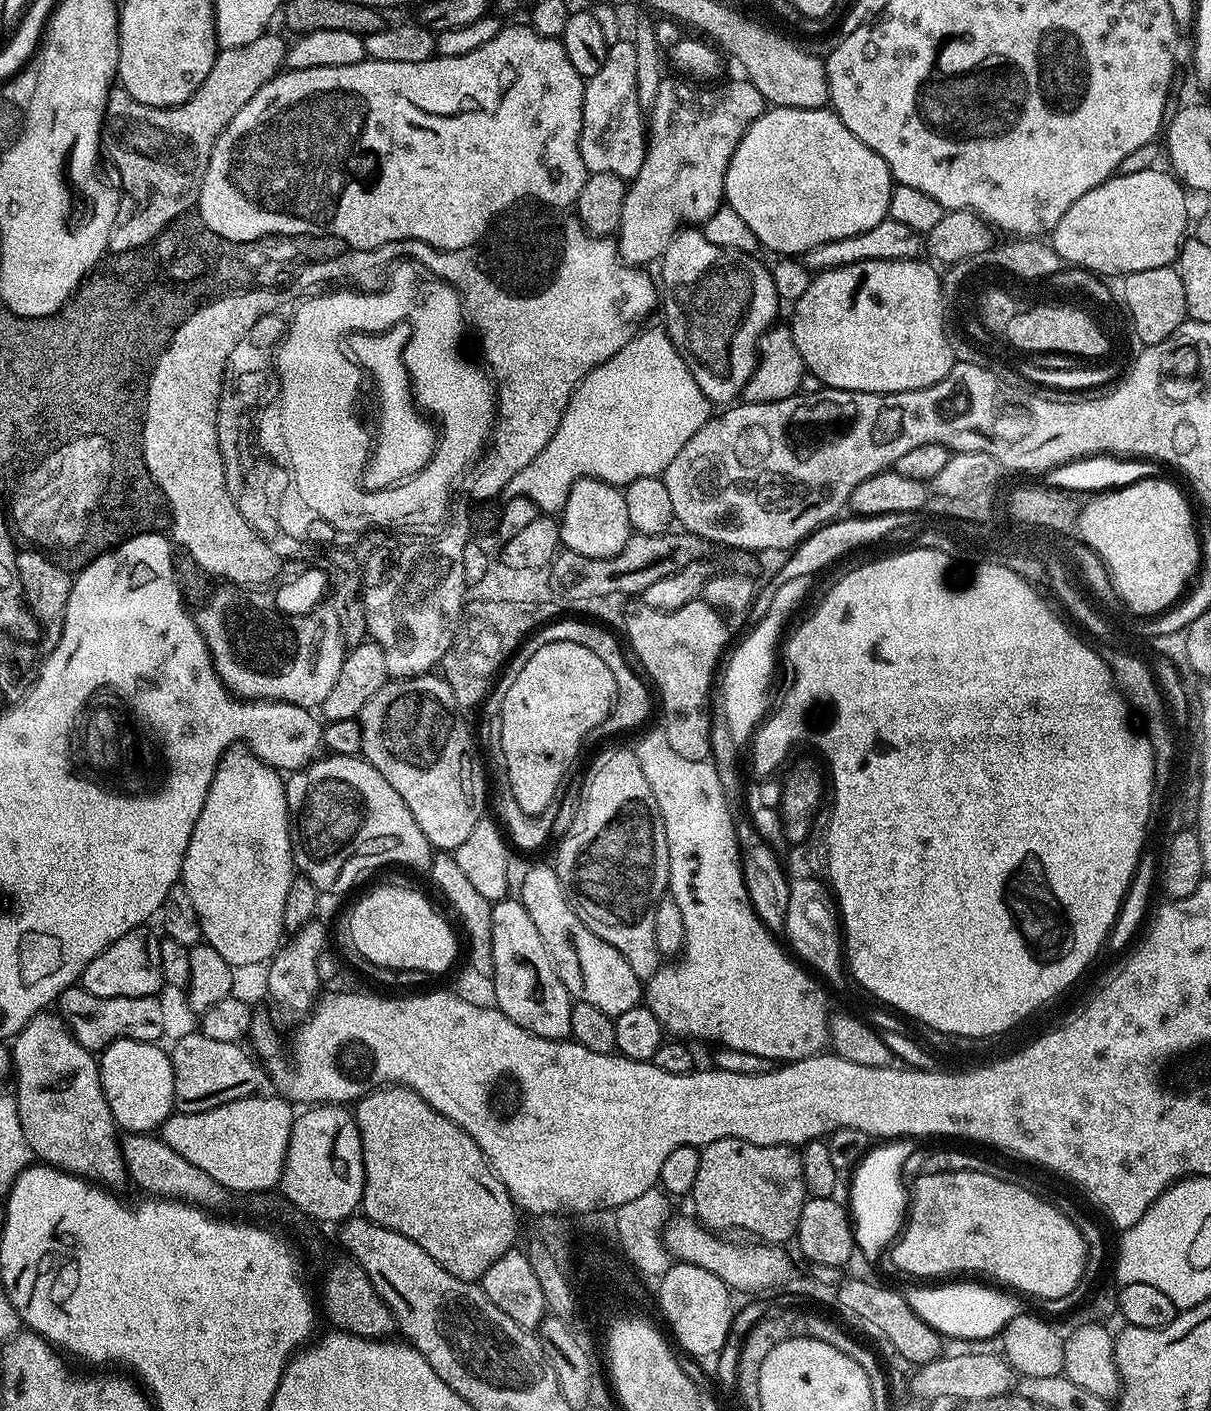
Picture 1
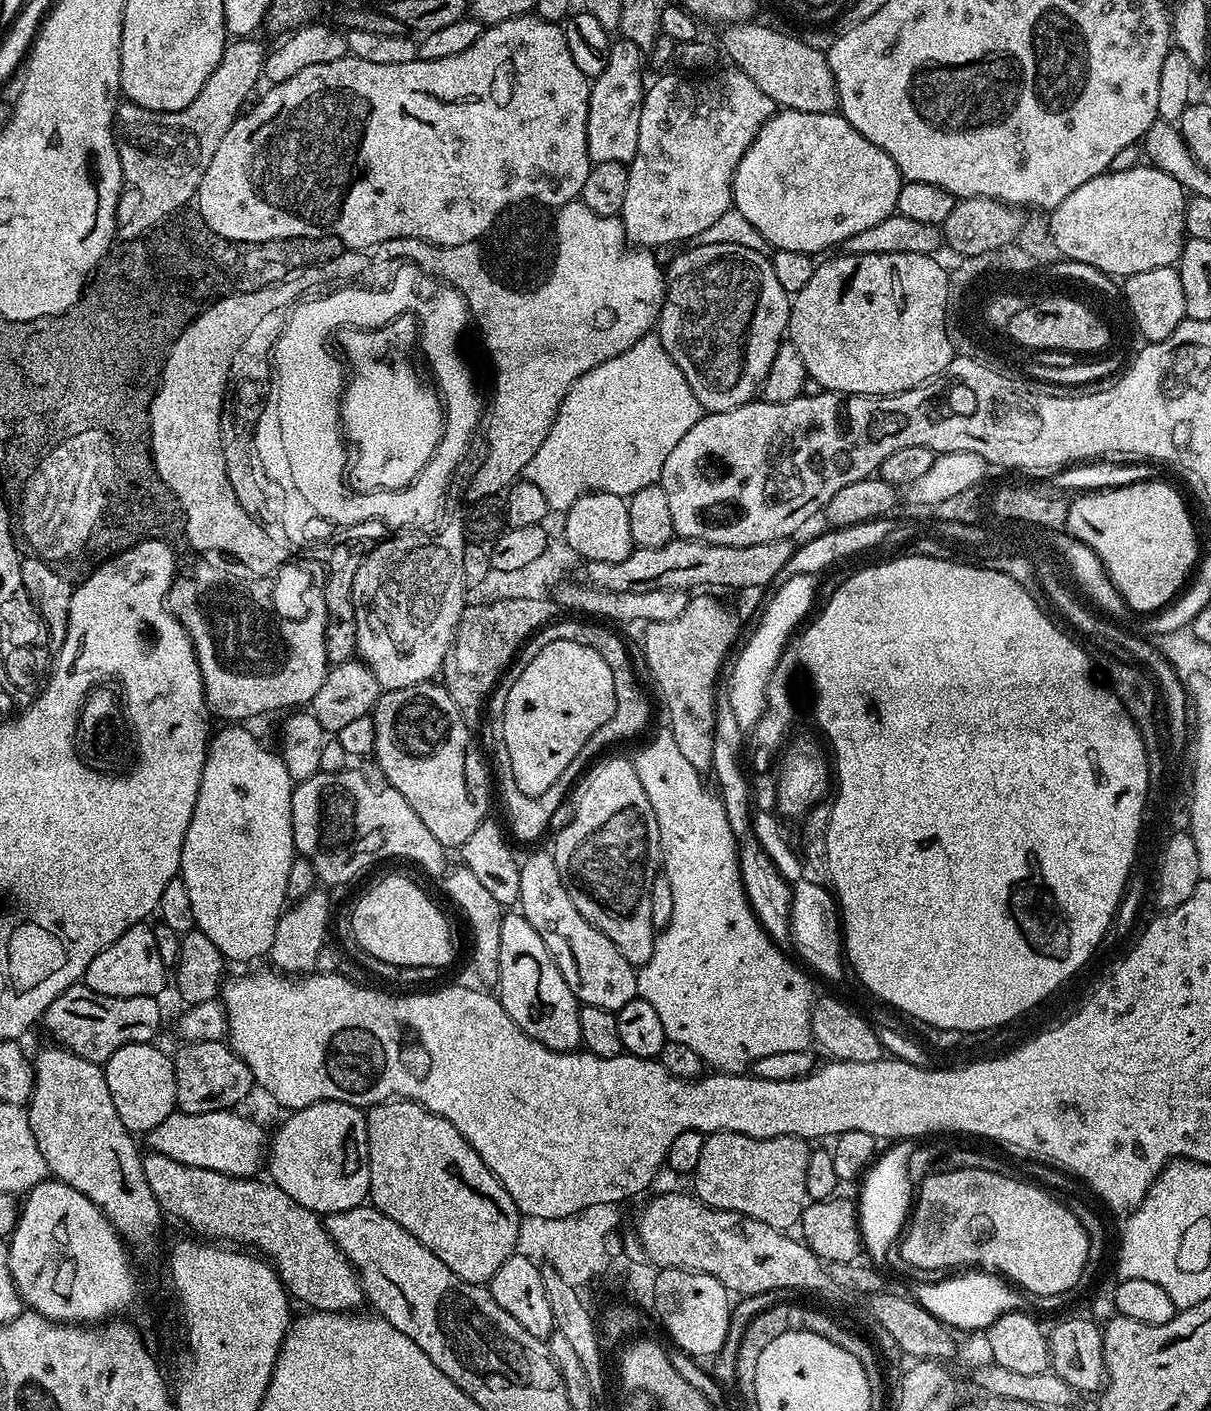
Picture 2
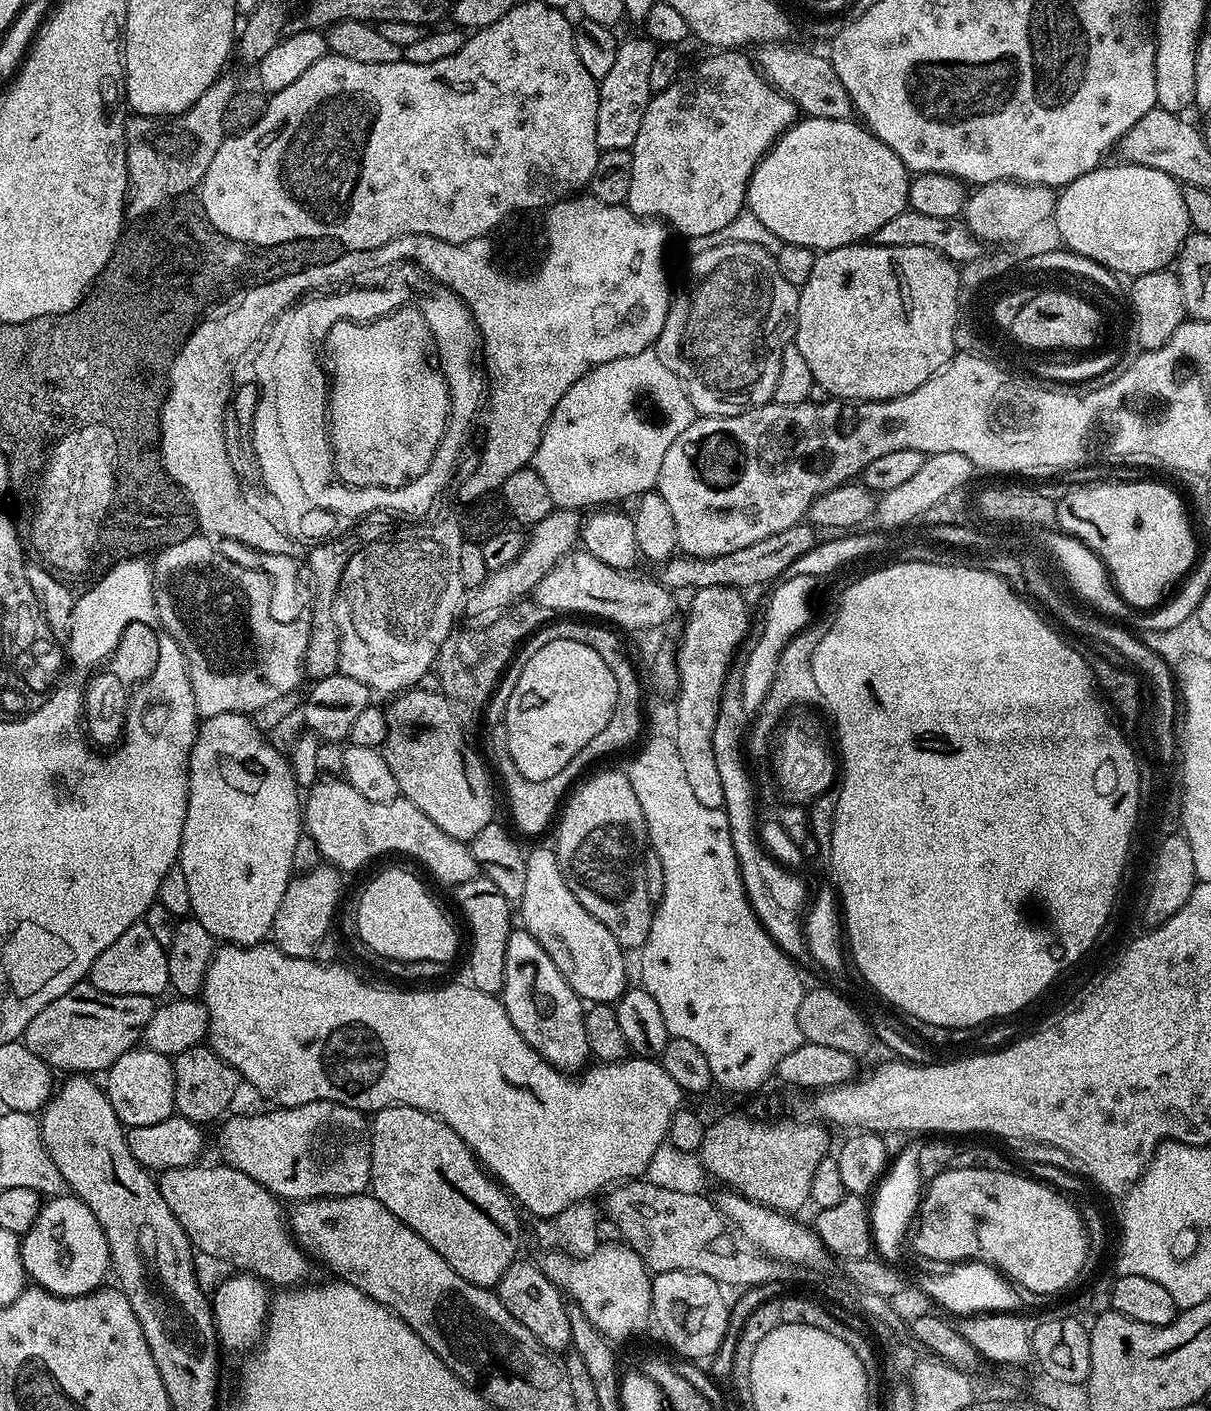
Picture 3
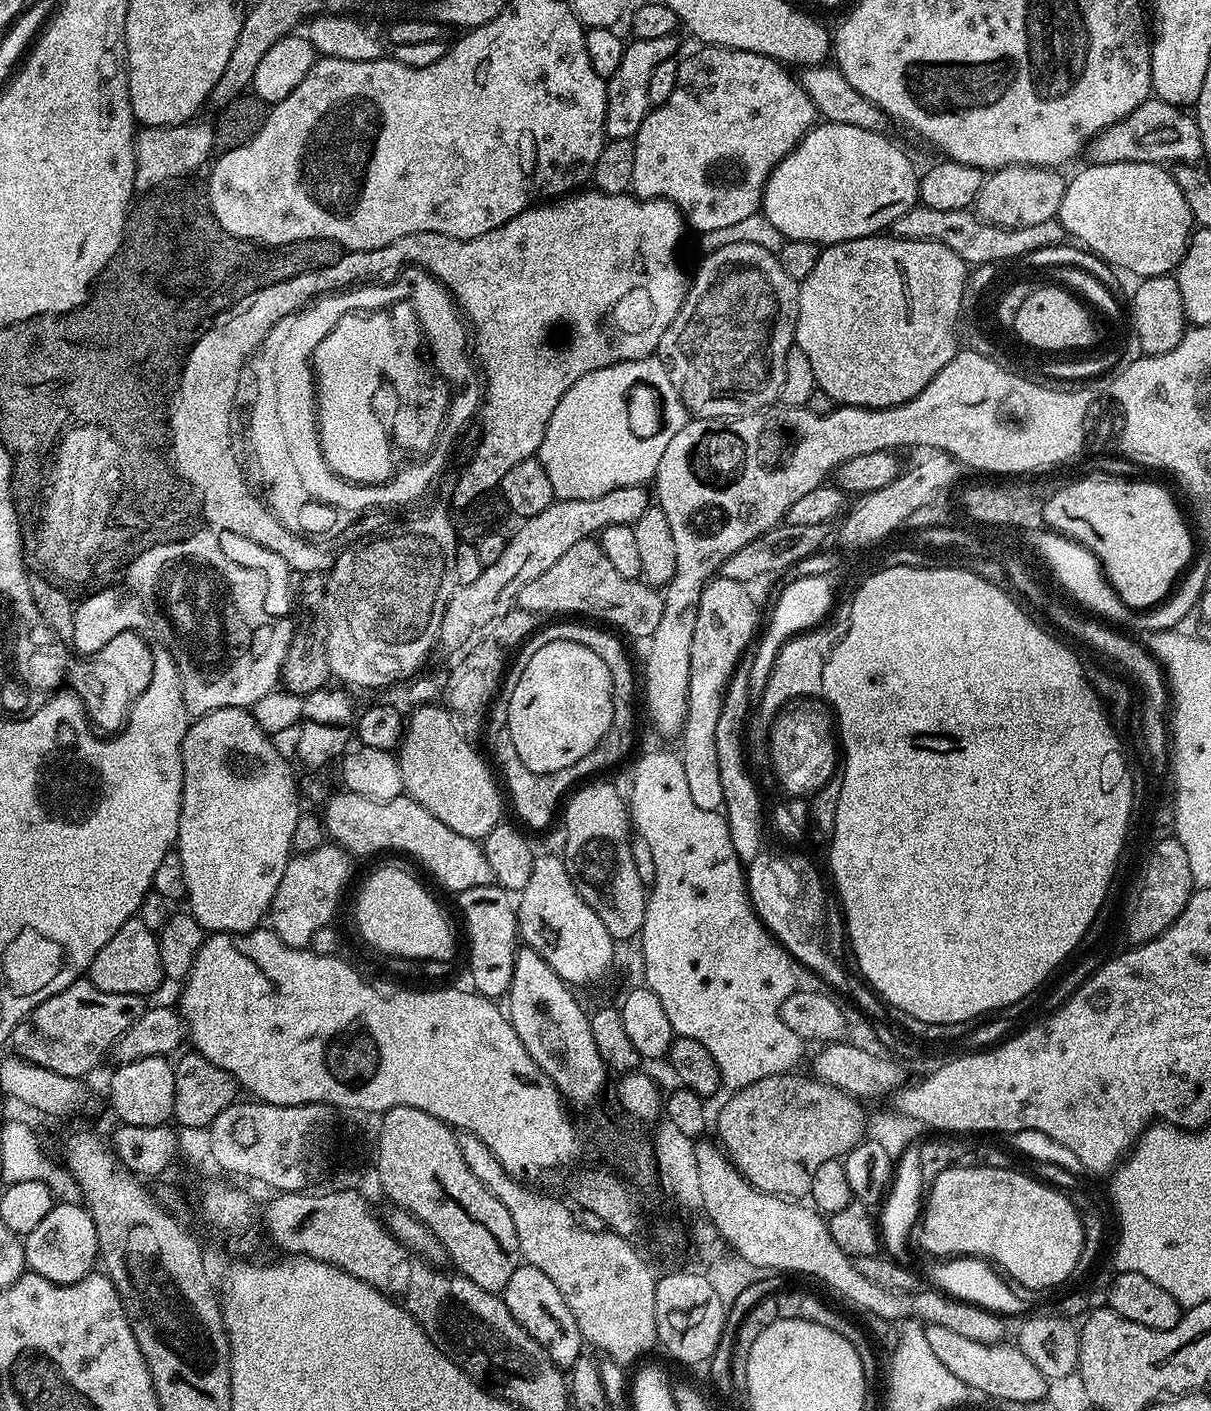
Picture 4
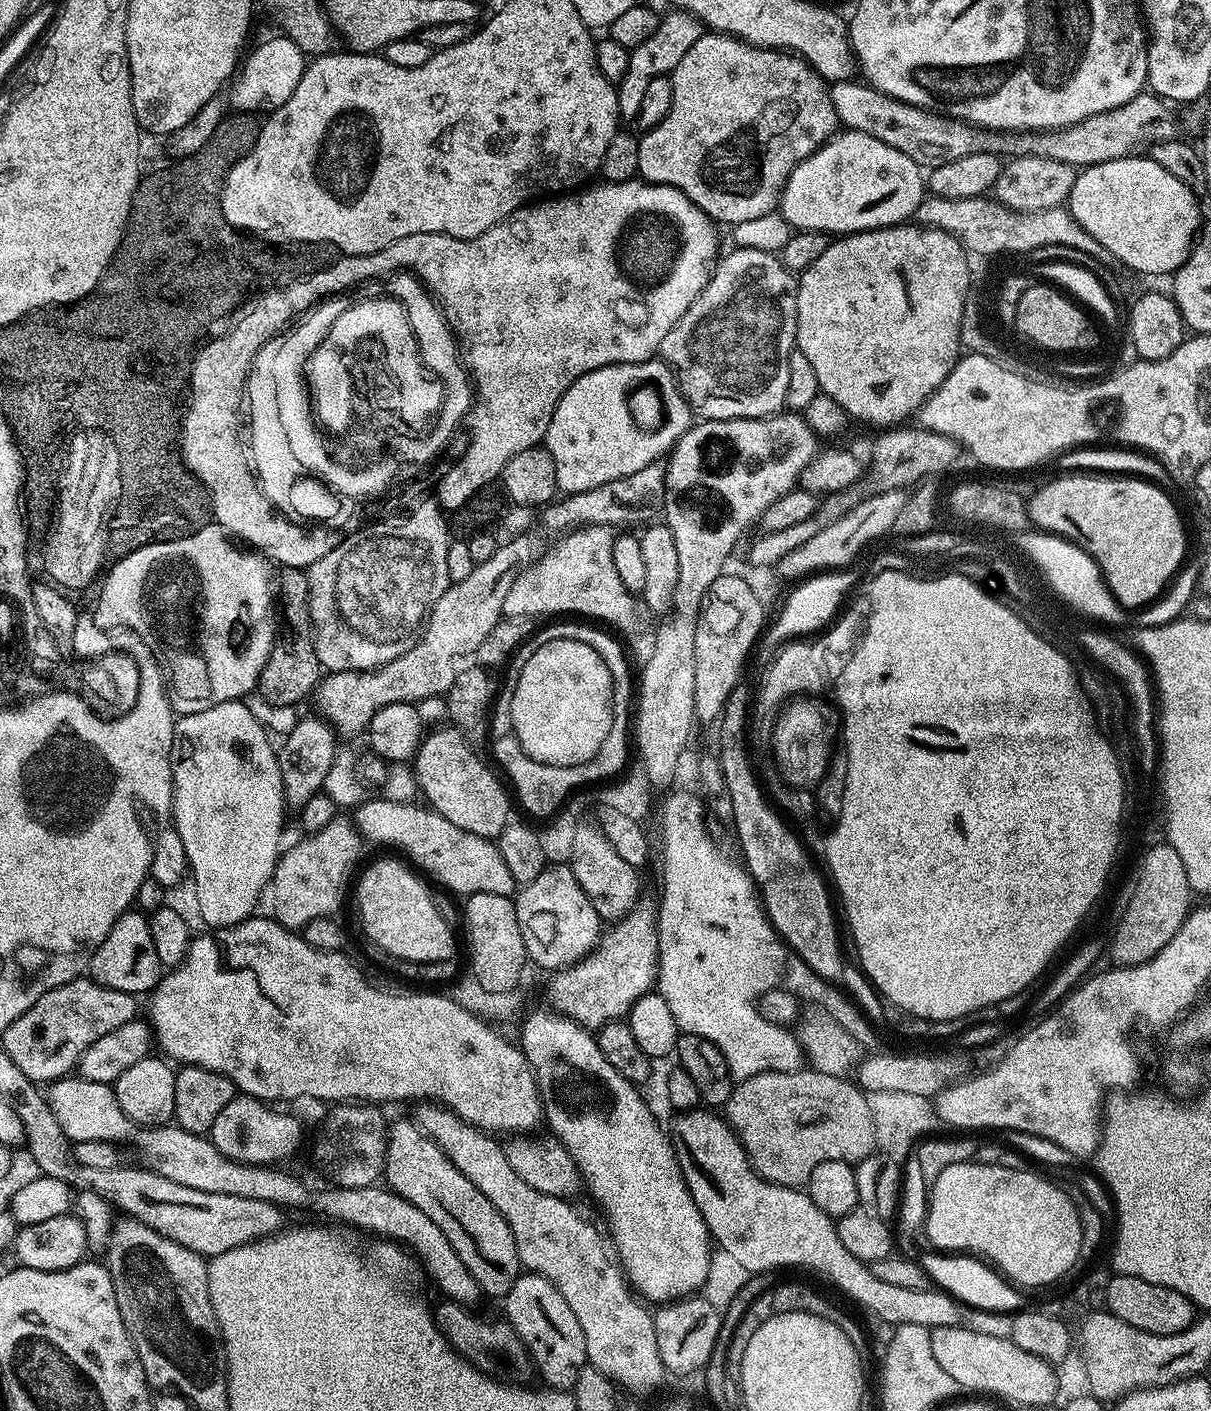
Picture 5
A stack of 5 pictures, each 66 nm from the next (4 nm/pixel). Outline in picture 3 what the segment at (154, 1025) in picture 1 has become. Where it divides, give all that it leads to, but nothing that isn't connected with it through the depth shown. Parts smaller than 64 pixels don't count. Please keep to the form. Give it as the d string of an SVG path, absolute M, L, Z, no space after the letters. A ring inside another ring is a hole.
M81 982L62 998L54 998L46 1010L34 1014L22 1042L53 1070L61 1068L64 1074L104 1074L122 1054L141 1043L146 1022L150 1022L157 1006L150 996L106 994L91 982Z

